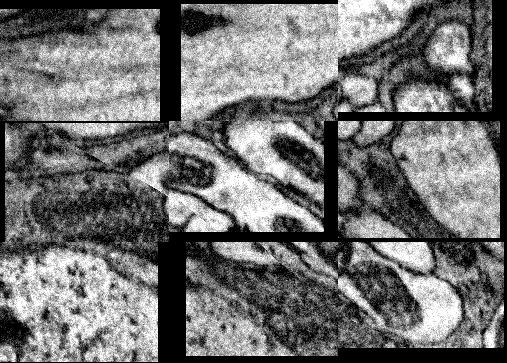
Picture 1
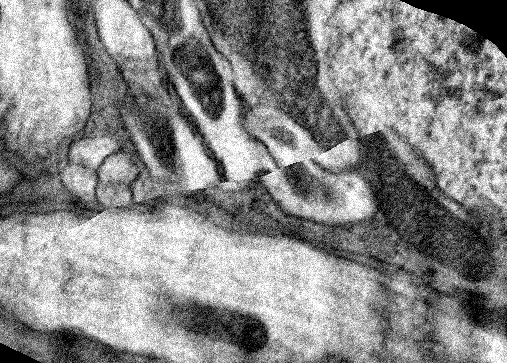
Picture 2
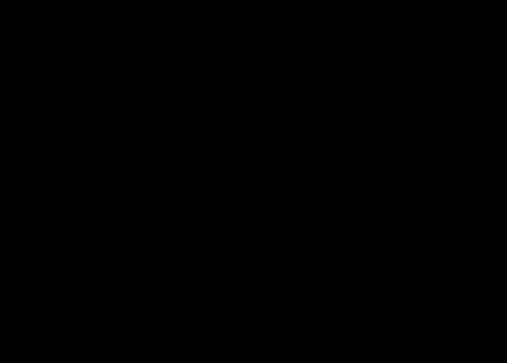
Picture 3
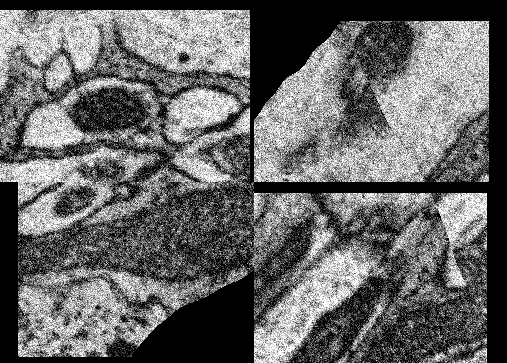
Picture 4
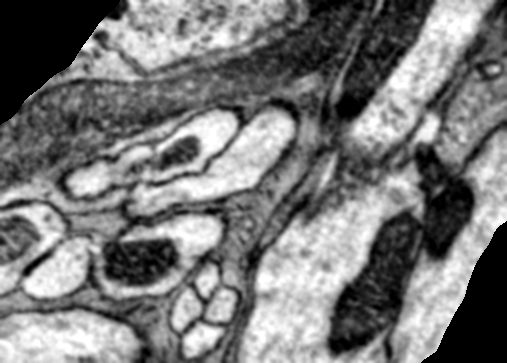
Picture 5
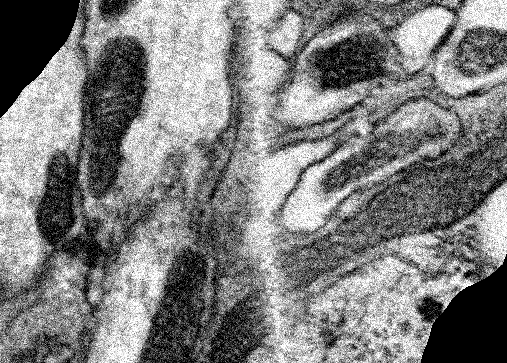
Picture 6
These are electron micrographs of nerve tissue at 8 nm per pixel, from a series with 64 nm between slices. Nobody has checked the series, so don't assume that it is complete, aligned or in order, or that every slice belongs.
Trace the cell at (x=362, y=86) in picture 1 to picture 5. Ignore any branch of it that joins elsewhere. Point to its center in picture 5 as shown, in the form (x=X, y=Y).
(x=202, y=338)

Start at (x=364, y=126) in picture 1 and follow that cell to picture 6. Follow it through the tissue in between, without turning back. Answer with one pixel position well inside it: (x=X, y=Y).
(x=286, y=36)

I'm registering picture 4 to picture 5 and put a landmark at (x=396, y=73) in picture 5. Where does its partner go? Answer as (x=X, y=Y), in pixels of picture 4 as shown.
(x=343, y=290)

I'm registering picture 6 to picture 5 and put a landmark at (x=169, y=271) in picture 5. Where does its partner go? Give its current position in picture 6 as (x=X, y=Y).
(x=311, y=65)

